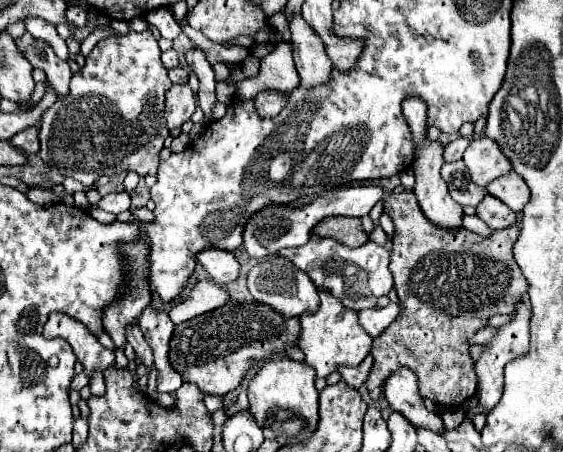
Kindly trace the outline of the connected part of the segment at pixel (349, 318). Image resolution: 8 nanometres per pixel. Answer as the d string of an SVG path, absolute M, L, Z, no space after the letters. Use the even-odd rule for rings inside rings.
M318 290L320 308L314 314L302 314L302 332L298 346L306 354L306 364L316 370L318 378L326 378L338 366L358 366L372 350L372 338L362 330L358 322L358 312L346 310L342 302L338 302L330 290Z

